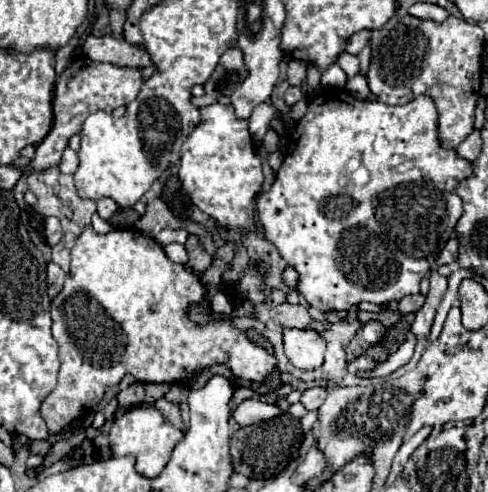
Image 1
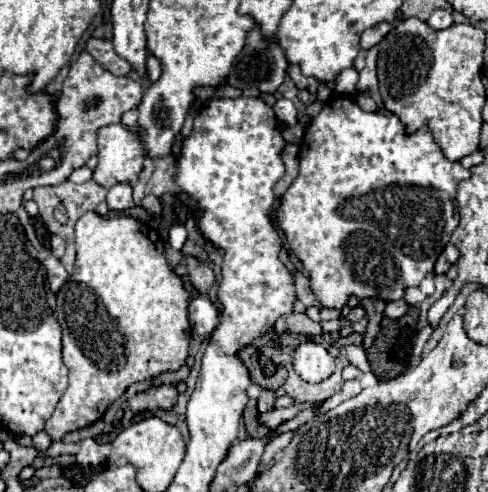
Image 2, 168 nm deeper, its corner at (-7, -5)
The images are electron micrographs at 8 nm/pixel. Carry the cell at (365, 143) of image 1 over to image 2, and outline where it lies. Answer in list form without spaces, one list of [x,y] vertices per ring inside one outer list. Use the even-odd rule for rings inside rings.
[[[336,97],[332,101],[328,101],[322,111],[312,119],[312,123],[308,125],[306,133],[304,133],[304,141],[300,145],[300,173],[294,179],[294,183],[290,185],[290,189],[284,193],[282,203],[278,207],[276,219],[280,229],[286,235],[286,241],[292,249],[292,253],[302,261],[304,269],[310,273],[310,287],[314,291],[314,295],[318,297],[322,307],[330,307],[330,309],[342,309],[348,303],[350,295],[356,295],[360,299],[382,299],[382,301],[396,301],[404,297],[404,289],[408,287],[418,287],[420,281],[426,277],[426,273],[430,273],[434,269],[434,263],[440,255],[440,251],[446,247],[446,243],[450,241],[452,231],[458,225],[458,211],[456,211],[456,187],[462,179],[468,179],[470,171],[464,169],[460,163],[448,161],[440,147],[436,145],[436,141],[432,139],[428,127],[422,127],[420,131],[408,135],[404,131],[404,125],[400,123],[400,119],[396,119],[396,115],[392,113],[366,113],[362,111],[354,99],[350,97]]]

